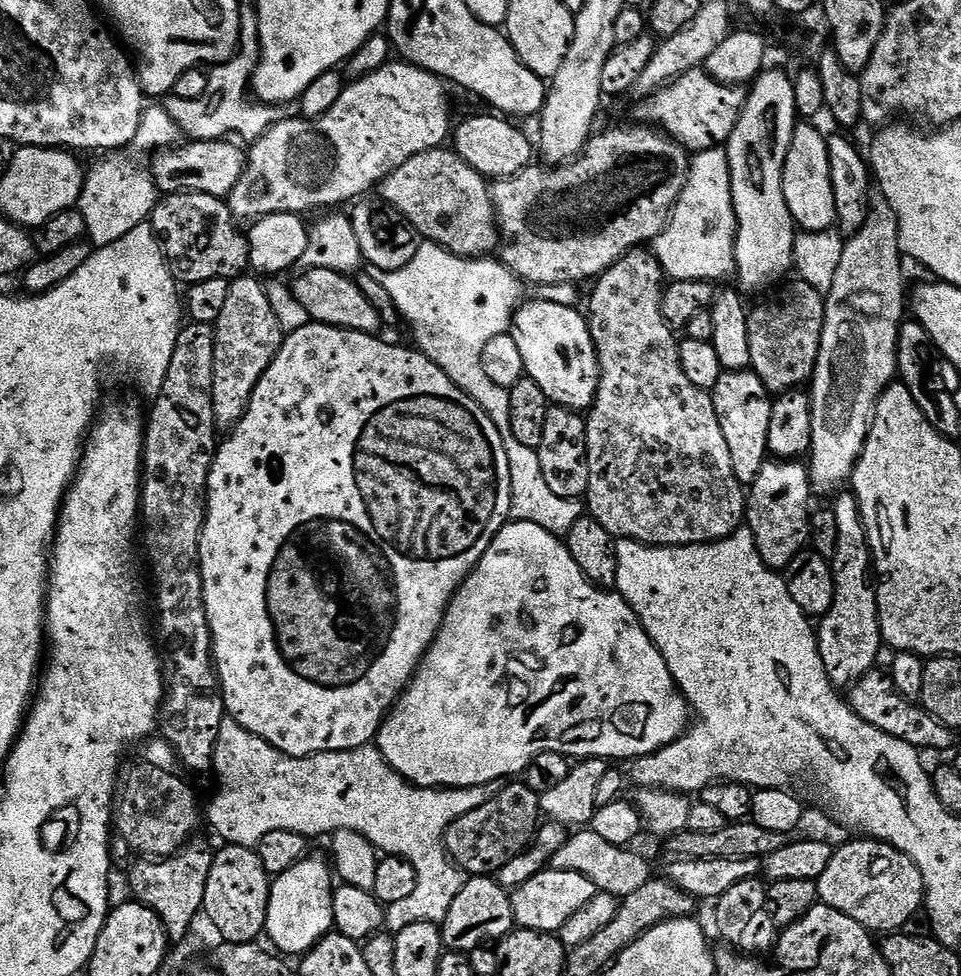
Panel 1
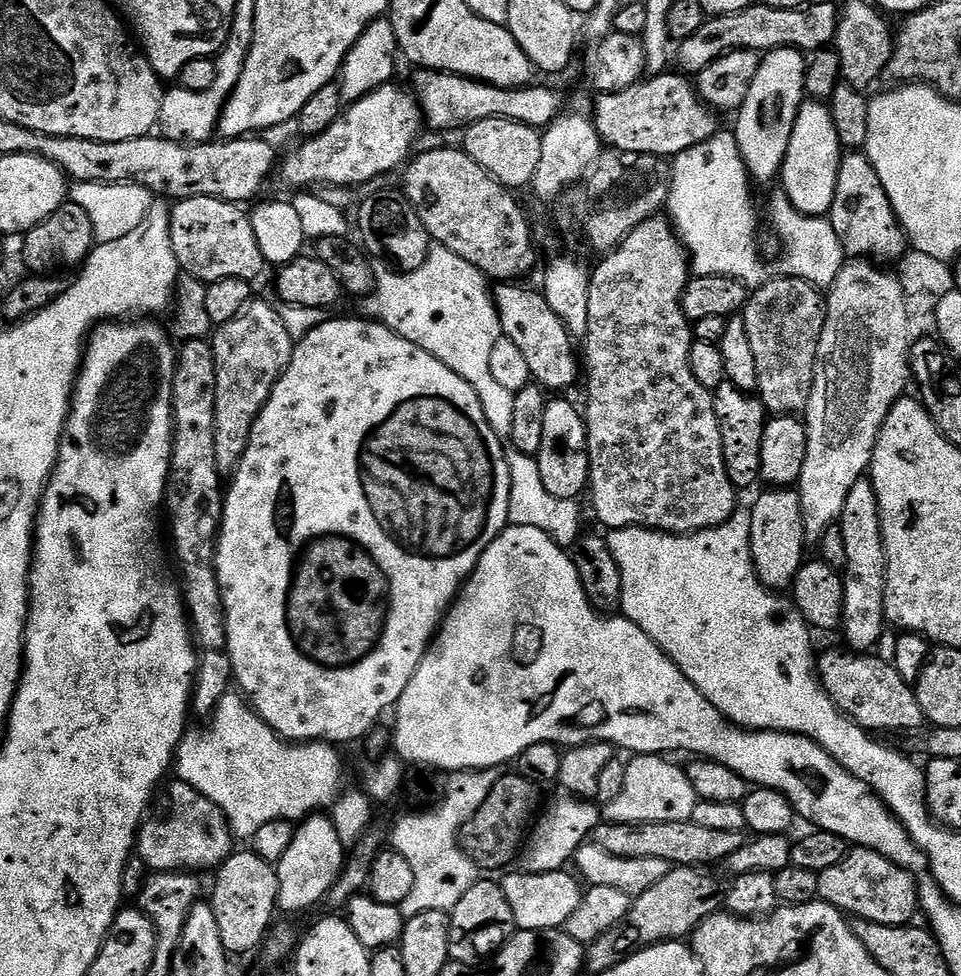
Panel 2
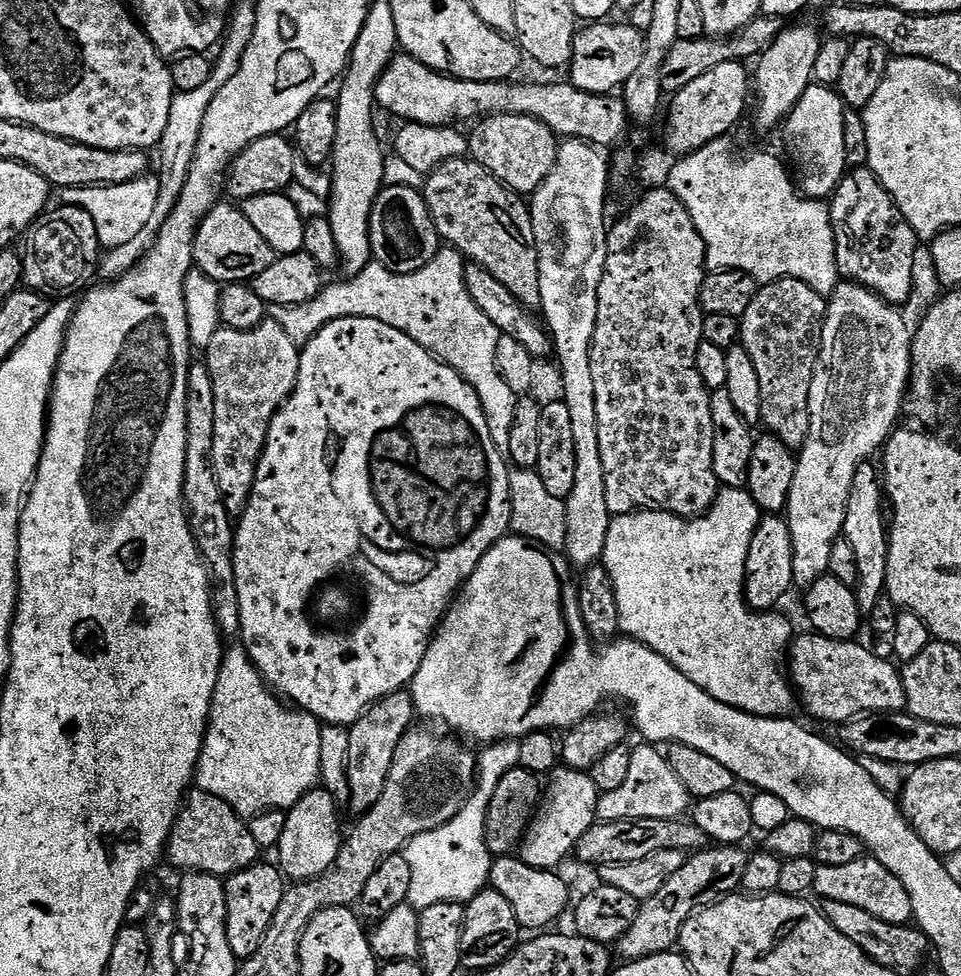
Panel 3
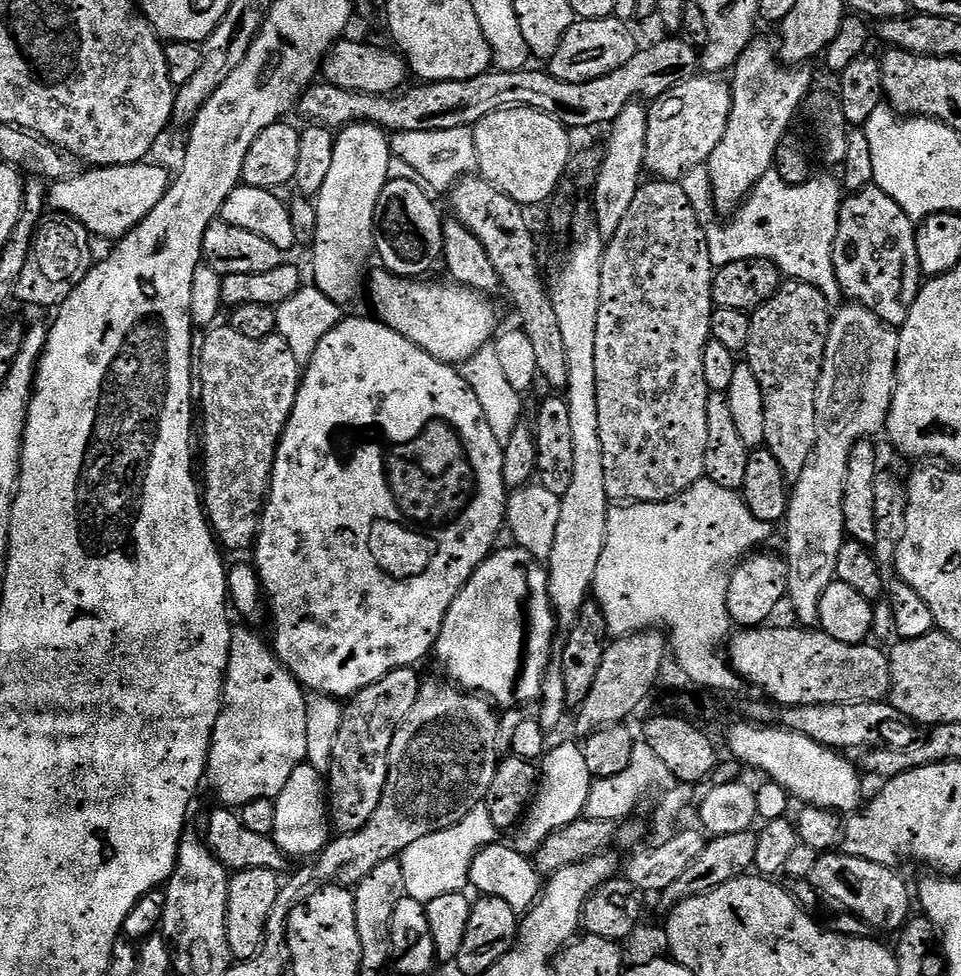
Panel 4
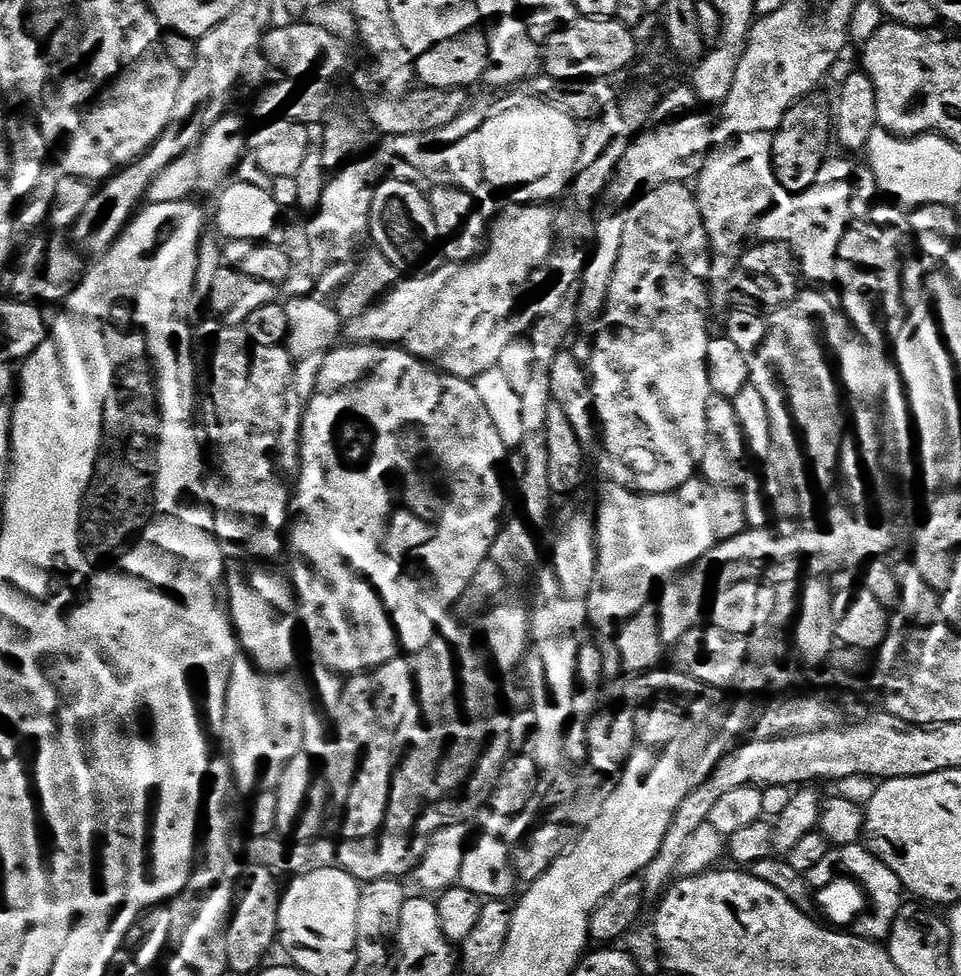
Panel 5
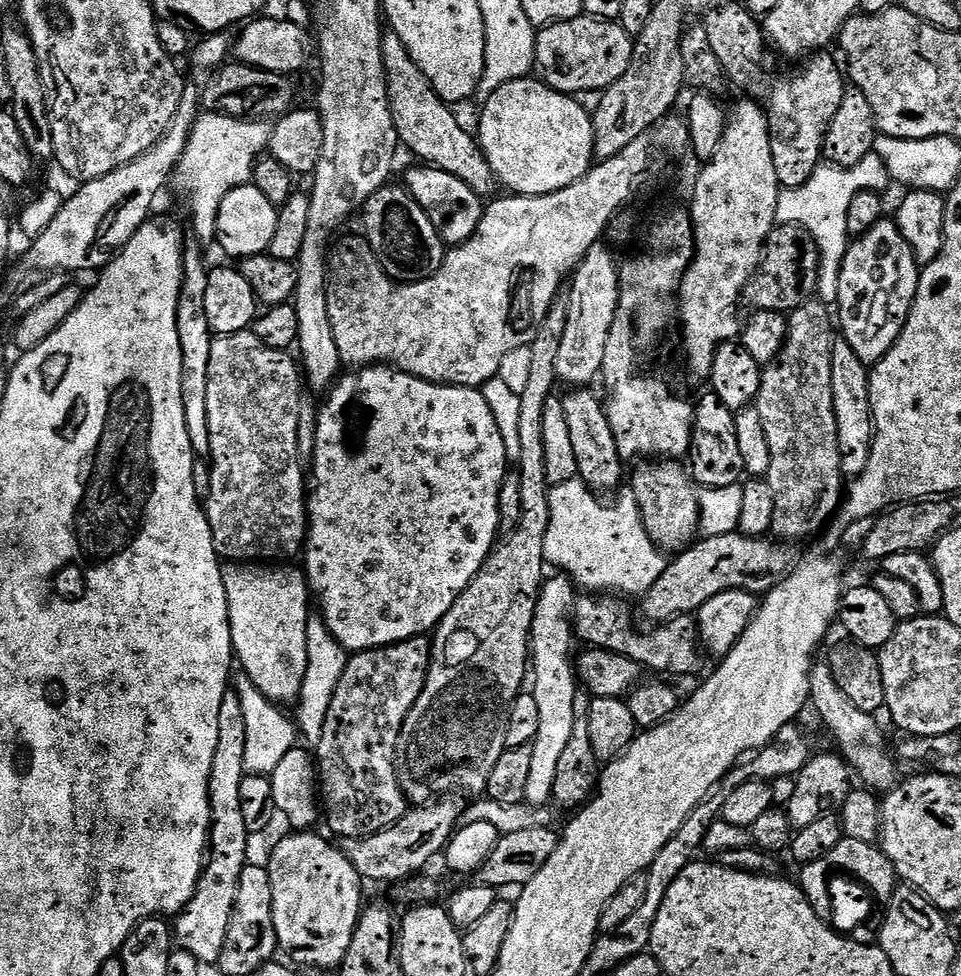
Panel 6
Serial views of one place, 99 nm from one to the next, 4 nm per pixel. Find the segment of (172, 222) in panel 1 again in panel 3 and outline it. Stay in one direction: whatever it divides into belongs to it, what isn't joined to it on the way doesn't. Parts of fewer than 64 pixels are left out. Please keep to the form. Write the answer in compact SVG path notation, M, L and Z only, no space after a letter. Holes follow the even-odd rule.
M221 202L210 210L210 214L204 216L192 247L195 267L214 278L221 286L251 282L258 274L262 274L262 270L274 263L277 255L270 242L266 242L266 238L258 234L250 218L246 218L243 207L232 202Z

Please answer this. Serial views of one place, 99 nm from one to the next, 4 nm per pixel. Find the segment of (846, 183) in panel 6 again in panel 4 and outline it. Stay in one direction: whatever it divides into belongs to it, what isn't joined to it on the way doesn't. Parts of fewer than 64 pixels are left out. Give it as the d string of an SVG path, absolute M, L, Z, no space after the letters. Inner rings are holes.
M707 167L690 170L684 175L682 183L686 190L686 198L690 198L690 206L694 206L700 225L704 227L713 269L719 270L743 260L768 260L775 264L788 280L799 280L802 284L809 284L822 290L829 304L840 306L845 303L846 297L840 290L832 257L834 238L840 225L842 203L842 184L837 177L835 180L832 176L816 174L804 184L787 184L775 170L770 171L756 183L754 190L740 205L739 210L731 218L725 219L728 220L725 224L716 221L718 213L712 202L712 182Z

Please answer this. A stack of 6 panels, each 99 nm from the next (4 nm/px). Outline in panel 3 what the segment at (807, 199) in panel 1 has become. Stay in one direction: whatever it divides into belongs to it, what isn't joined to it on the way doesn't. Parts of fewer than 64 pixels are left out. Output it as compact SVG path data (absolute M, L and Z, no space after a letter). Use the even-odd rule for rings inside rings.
M813 82L802 98L798 98L794 110L782 125L784 144L796 163L795 179L801 193L809 200L827 201L849 171L846 162L845 111L845 102L835 87Z

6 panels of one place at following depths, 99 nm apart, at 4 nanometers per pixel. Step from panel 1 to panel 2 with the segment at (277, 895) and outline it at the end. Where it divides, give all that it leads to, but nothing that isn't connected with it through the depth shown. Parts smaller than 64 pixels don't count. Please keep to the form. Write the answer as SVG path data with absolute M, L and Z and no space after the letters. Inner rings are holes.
M313 814L296 824L294 842L290 842L286 854L275 865L280 891L279 911L304 912L323 901L344 871L346 845L338 838L331 819L324 814Z

